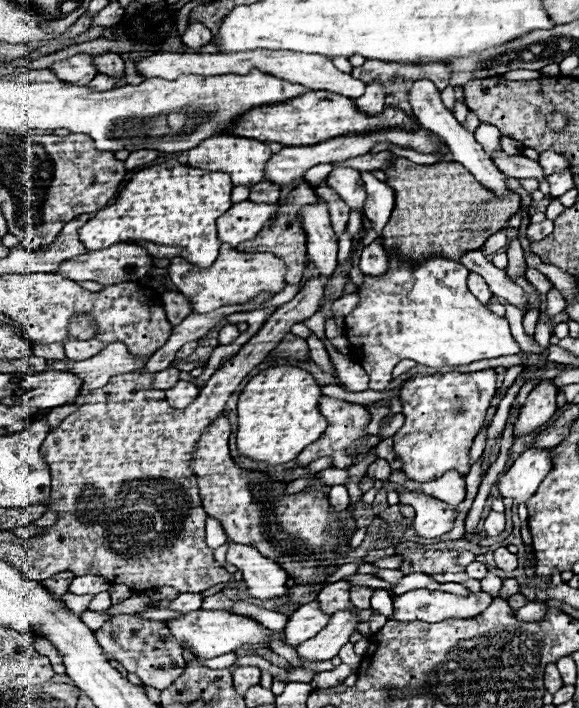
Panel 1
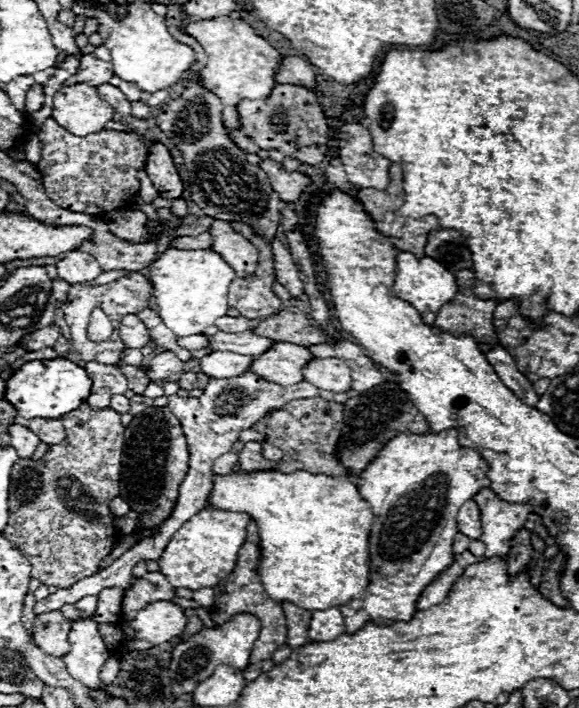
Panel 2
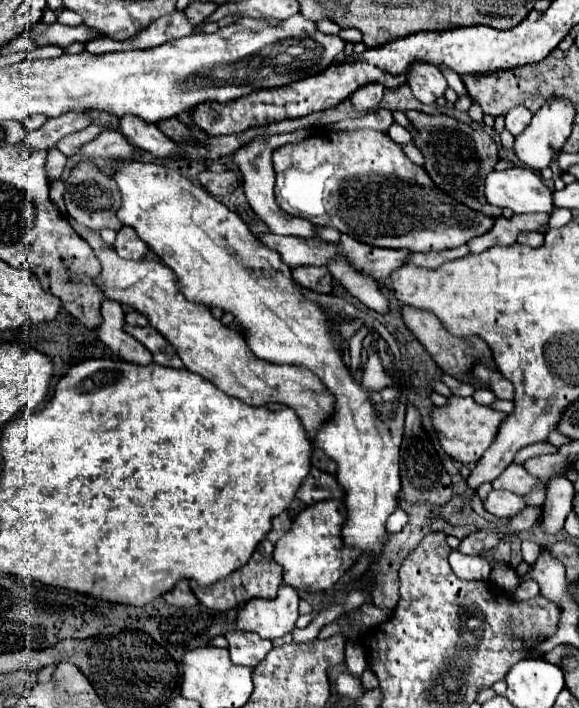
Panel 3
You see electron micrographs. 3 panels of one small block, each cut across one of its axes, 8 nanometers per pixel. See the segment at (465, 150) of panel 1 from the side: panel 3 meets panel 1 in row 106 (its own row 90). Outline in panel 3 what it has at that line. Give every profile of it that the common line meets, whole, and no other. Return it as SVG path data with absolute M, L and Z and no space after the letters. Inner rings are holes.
M416 64L416 66L412 66L412 70L408 74L408 86L412 88L414 96L420 102L432 104L440 96L444 96L448 82L438 68L434 68L430 64Z

